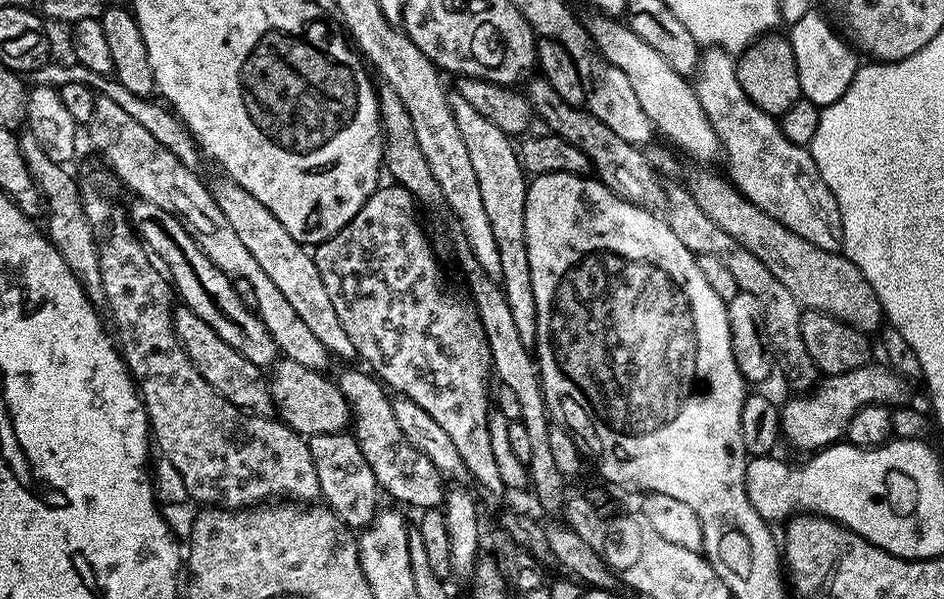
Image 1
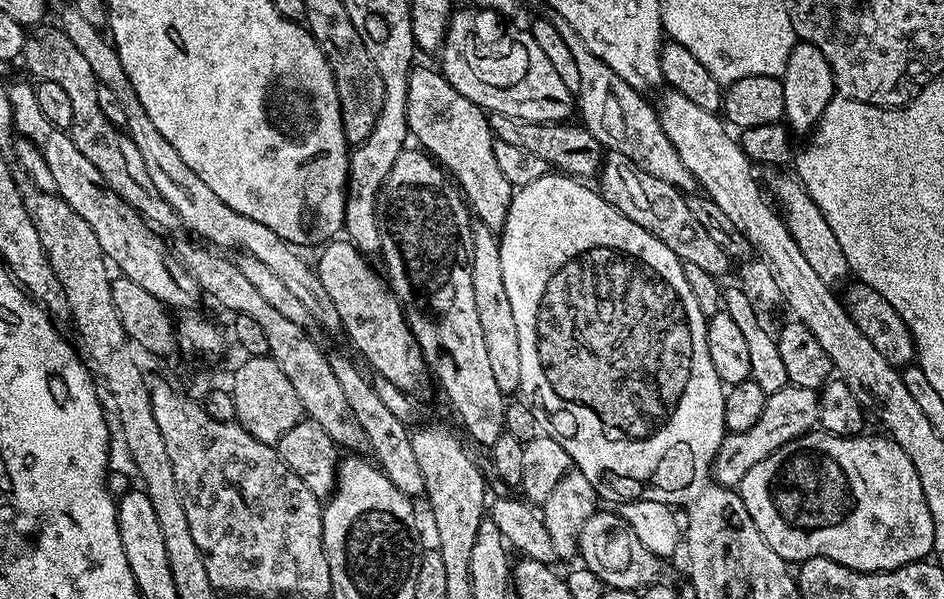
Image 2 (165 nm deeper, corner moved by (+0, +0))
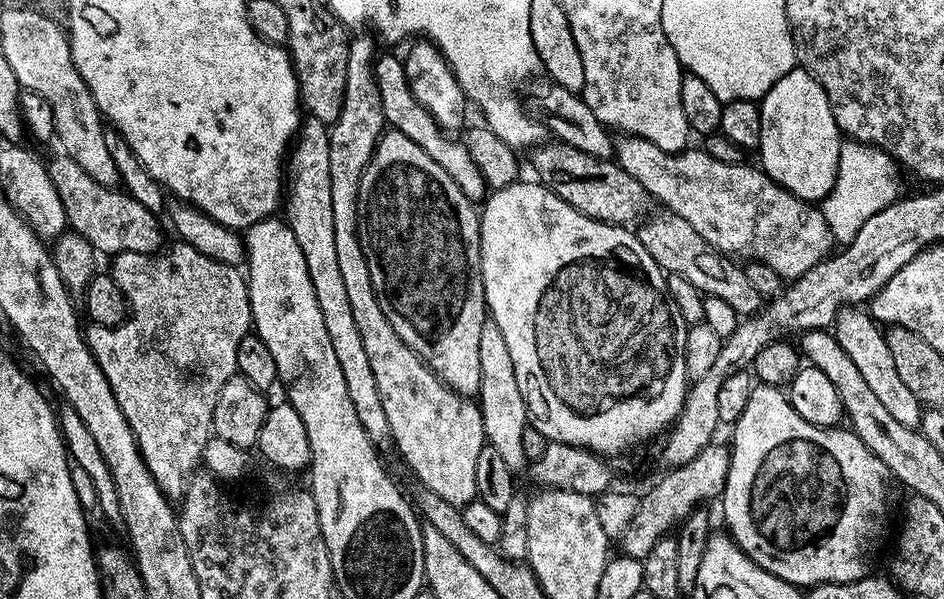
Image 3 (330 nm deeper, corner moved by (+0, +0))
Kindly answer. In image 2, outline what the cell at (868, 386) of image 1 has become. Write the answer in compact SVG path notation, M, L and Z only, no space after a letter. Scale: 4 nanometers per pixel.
M788 384L777 393L765 395L762 418L758 418L758 422L754 422L754 426L750 426L750 430L728 432L725 435L714 465L716 483L735 489L750 470L750 466L758 466L758 462L762 462L762 458L774 454L774 450L813 431L819 422L820 398L817 389Z

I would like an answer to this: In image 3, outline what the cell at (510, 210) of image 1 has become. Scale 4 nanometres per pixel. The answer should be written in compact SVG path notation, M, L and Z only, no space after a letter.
M380 54L377 55L374 63L387 127L406 134L406 138L410 138L410 142L414 142L414 146L422 146L422 150L426 150L426 154L430 154L430 158L434 158L434 162L438 162L438 166L442 166L442 170L446 170L446 174L450 174L450 178L454 178L454 186L458 186L458 190L462 190L462 194L466 194L468 200L483 201L489 195L490 189L488 183L482 178L482 170L478 170L478 166L474 164L474 158L470 158L464 143L440 128L438 122L434 122L430 110L426 110L426 106L422 106L418 102L418 98L414 98L414 94L406 82L403 59L399 55L384 56L384 54Z

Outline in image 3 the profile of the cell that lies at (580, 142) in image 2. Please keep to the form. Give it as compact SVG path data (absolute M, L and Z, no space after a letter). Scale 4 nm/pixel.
M545 142L533 147L530 155L532 168L540 175L537 176L539 183L574 206L574 210L595 220L621 226L632 226L632 223L635 225L645 219L650 205L648 191L637 180L630 178L630 174L626 174L626 170L622 170L615 159L594 158L594 154L585 154L561 142Z

